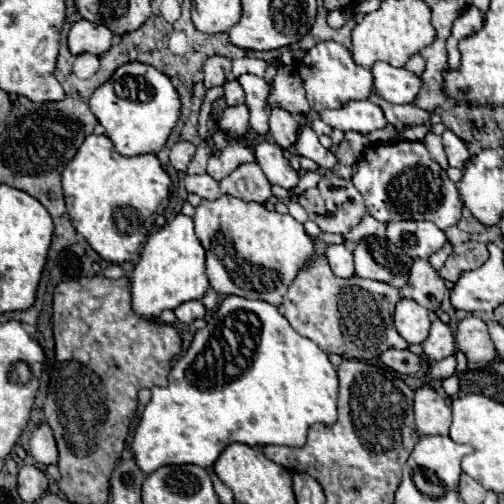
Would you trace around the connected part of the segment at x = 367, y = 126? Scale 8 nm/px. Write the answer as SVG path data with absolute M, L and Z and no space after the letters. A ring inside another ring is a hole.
M370 100L352 102L348 106L340 108L340 110L322 110L320 118L332 128L340 128L344 132L356 130L356 132L362 132L362 134L384 128L388 124L382 108L376 106Z

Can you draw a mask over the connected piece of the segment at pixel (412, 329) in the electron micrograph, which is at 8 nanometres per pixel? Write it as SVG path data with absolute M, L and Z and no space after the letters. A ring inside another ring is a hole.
M402 298L396 304L394 324L408 344L422 344L430 330L430 310L410 298Z

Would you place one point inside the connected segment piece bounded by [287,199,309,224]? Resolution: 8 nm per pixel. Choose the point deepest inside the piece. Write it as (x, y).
(295, 209)

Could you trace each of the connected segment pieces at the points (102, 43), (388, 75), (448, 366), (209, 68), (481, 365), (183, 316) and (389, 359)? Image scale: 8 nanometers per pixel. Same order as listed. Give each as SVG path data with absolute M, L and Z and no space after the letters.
M78 20L68 32L68 48L74 56L94 54L102 56L112 44L112 32L102 24L92 24L88 20Z
M376 62L372 66L372 74L378 94L390 104L414 104L422 90L422 78L406 68Z
M453 355L449 356L441 360L440 364L430 366L428 372L426 372L426 376L428 376L428 378L448 378L456 372L456 365L455 357Z
M210 56L204 62L204 86L220 86L226 82L226 72L230 70L232 62L226 56Z
M468 316L458 322L456 348L466 354L468 370L486 370L492 362L500 362L486 324L478 316Z
M190 300L190 302L180 304L180 306L174 310L174 314L176 314L176 318L178 318L180 322L190 324L190 322L194 322L196 318L204 318L206 308L204 308L204 304L202 304L200 300Z
M390 348L386 352L380 354L380 360L396 370L398 374L406 374L406 376L414 376L420 368L422 368L422 360L424 356L418 356L418 354L412 354L410 350L396 350L396 348Z

